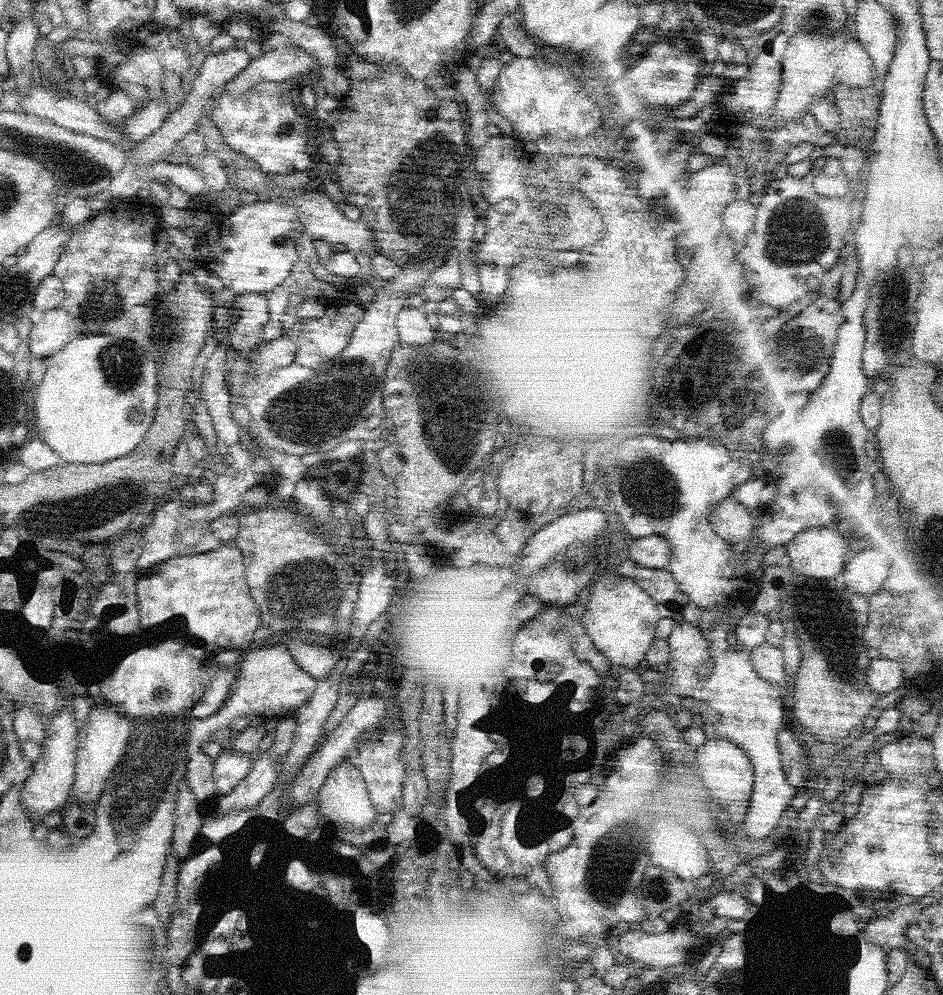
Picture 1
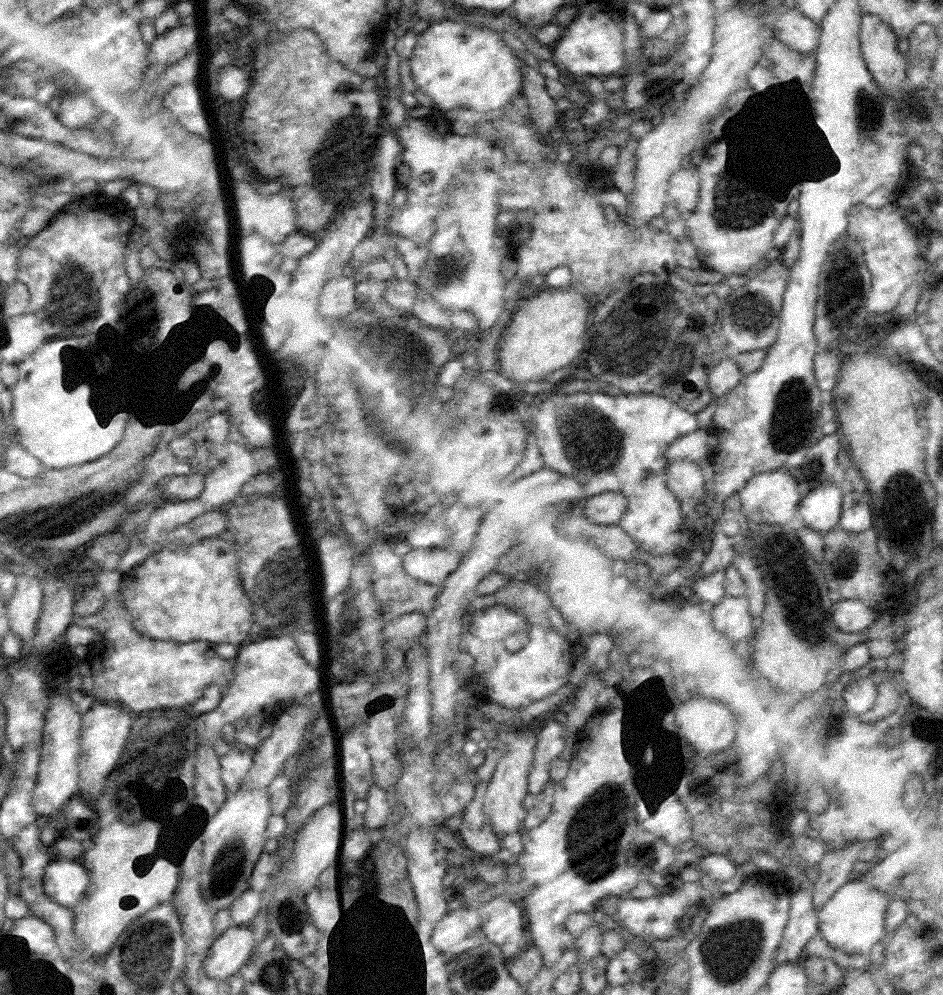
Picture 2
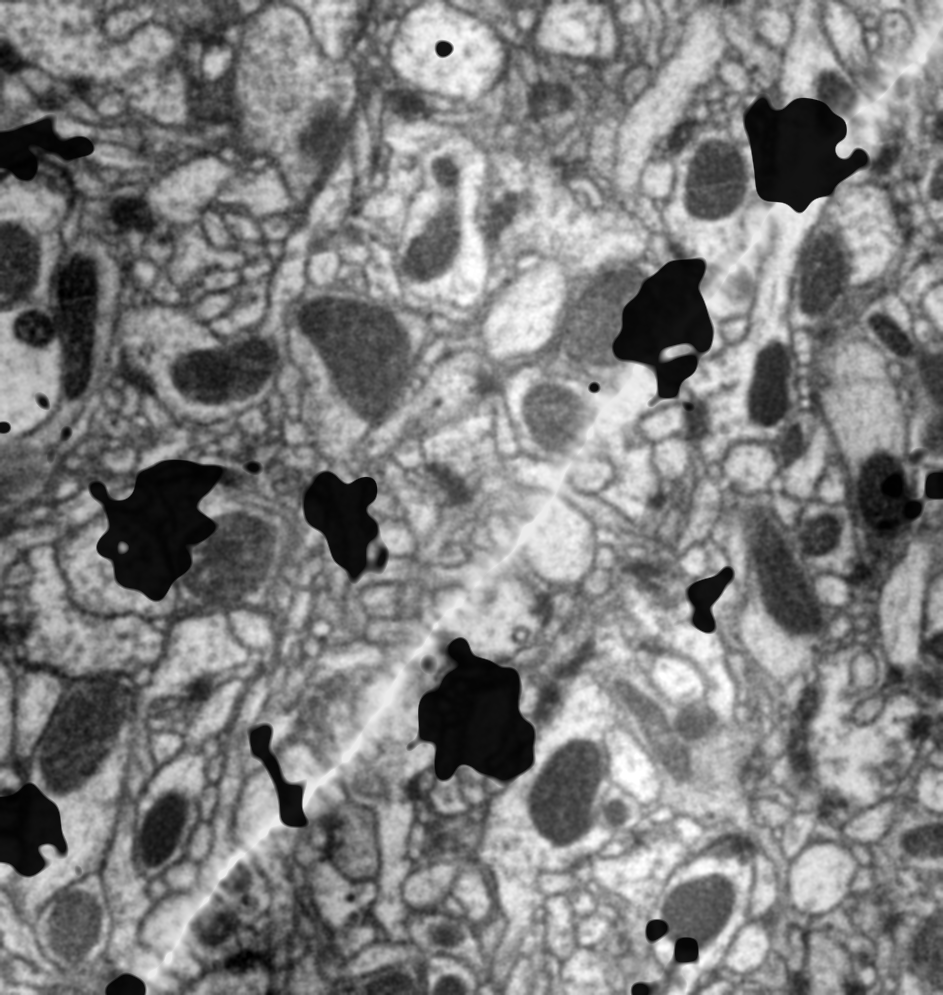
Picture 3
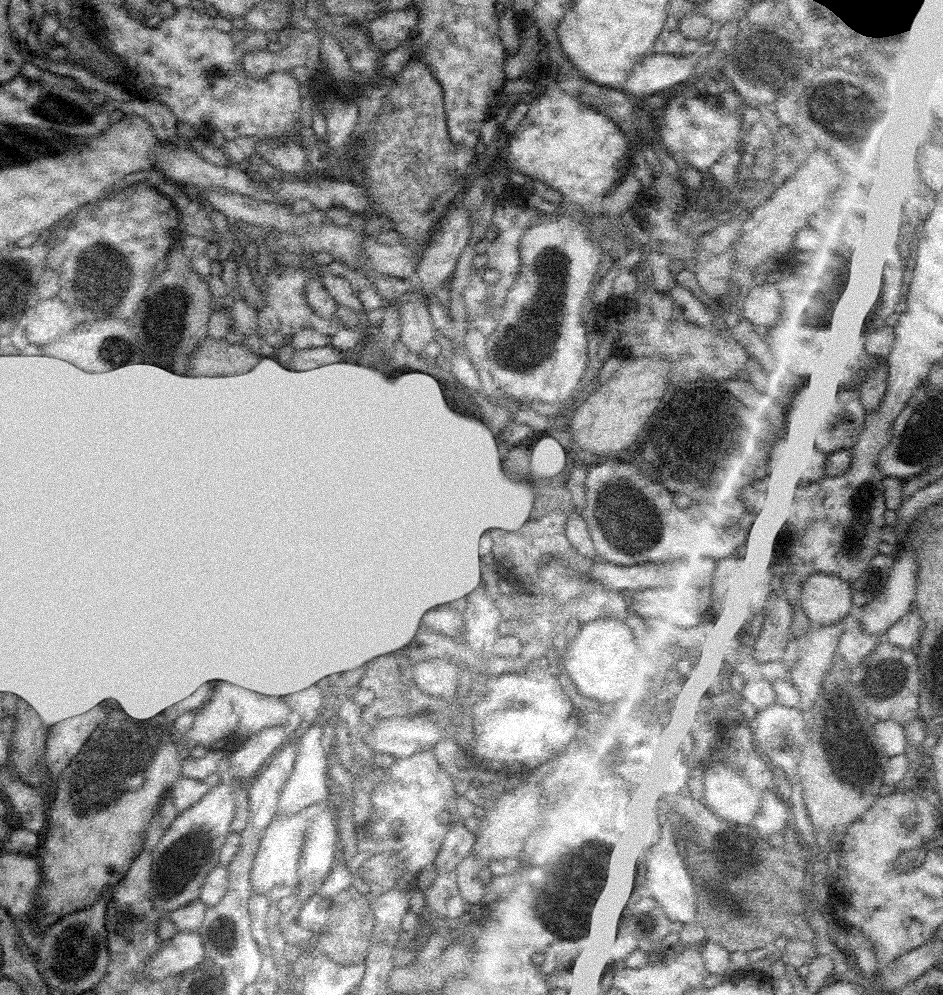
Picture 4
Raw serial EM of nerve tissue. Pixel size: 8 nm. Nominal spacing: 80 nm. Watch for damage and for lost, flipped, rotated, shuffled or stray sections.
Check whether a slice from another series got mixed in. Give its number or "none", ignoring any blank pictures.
none

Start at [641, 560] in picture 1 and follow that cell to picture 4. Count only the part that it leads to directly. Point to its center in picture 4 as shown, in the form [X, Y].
[653, 605]

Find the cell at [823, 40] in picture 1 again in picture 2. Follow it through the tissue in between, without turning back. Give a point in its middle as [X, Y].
[739, 32]

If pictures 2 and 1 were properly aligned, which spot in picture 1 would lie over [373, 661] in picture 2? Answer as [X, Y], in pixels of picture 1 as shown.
[409, 676]

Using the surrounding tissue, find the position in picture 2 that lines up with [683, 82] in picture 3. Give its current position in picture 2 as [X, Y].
[710, 94]

